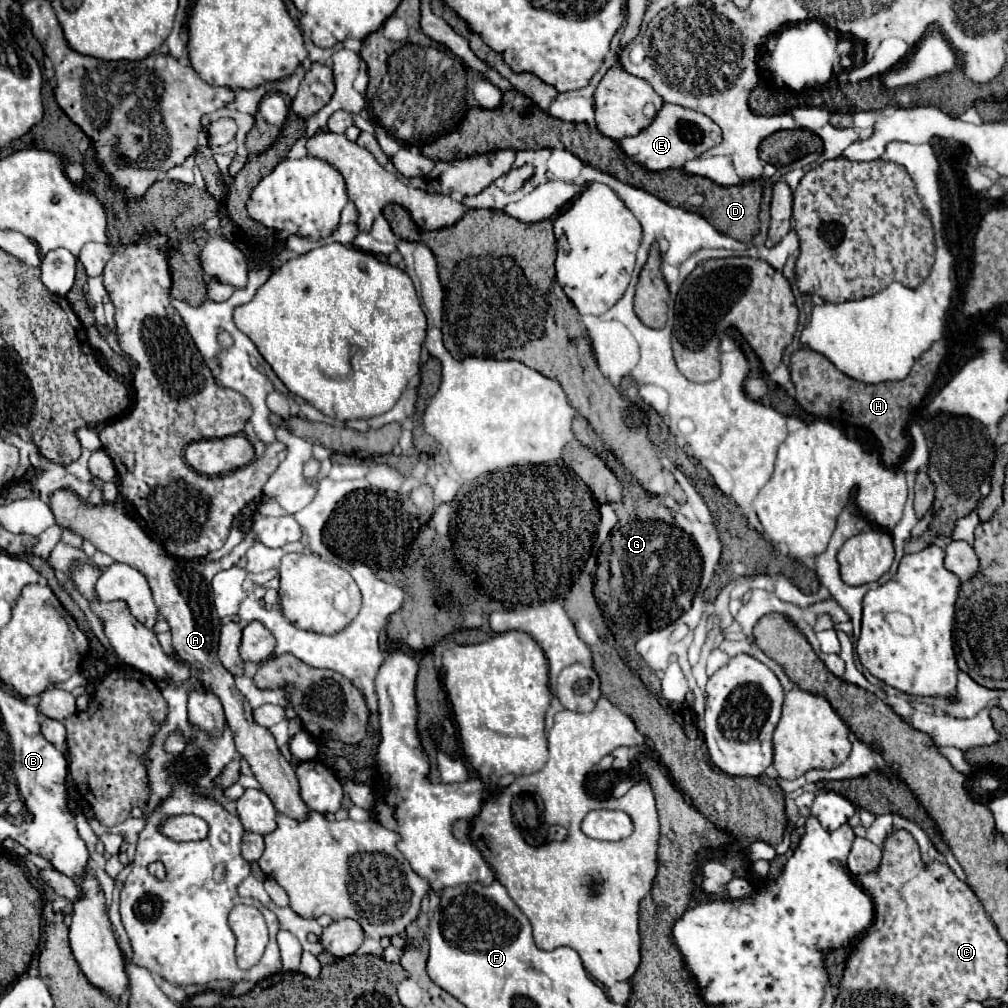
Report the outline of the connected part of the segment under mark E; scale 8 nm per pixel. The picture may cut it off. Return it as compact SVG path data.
M664 104L648 128L644 128L638 136L618 140L618 146L632 162L650 172L662 172L668 168L682 168L686 160L694 160L706 150L714 148L718 140L710 136L712 130L718 130L718 126L708 116L678 104Z

